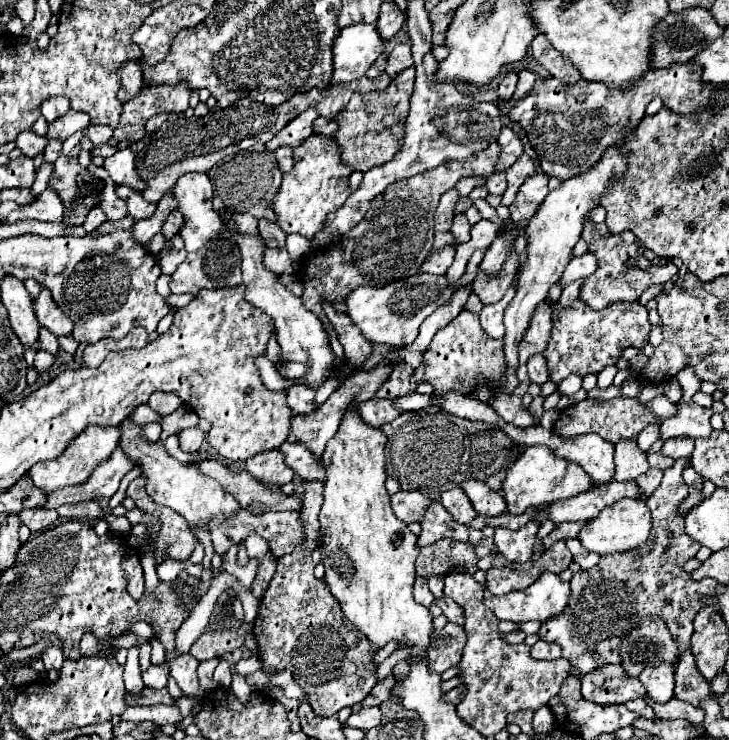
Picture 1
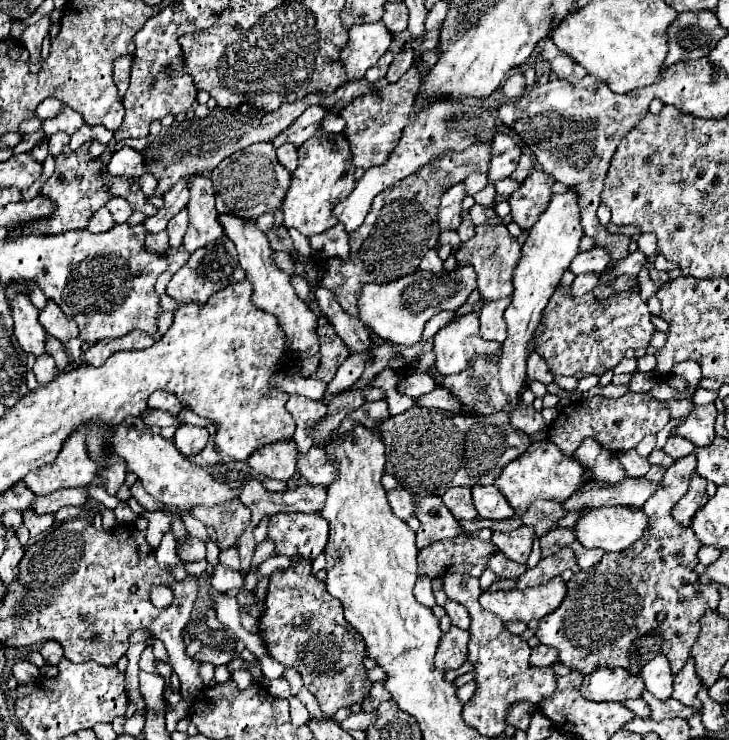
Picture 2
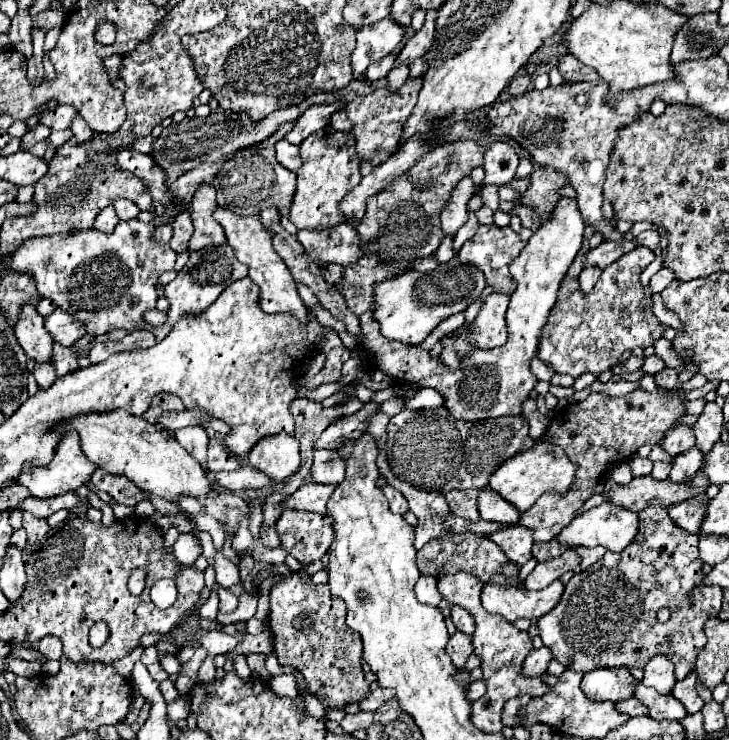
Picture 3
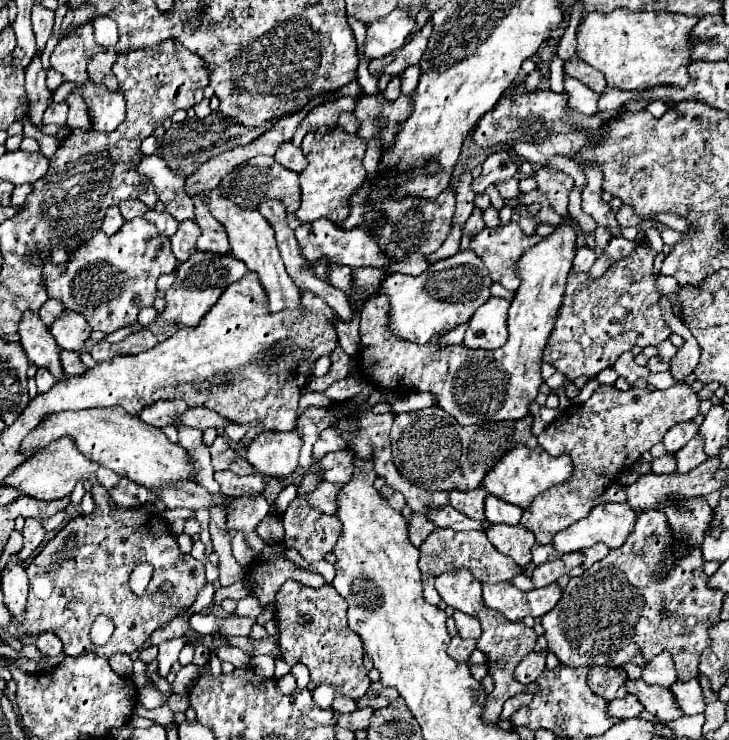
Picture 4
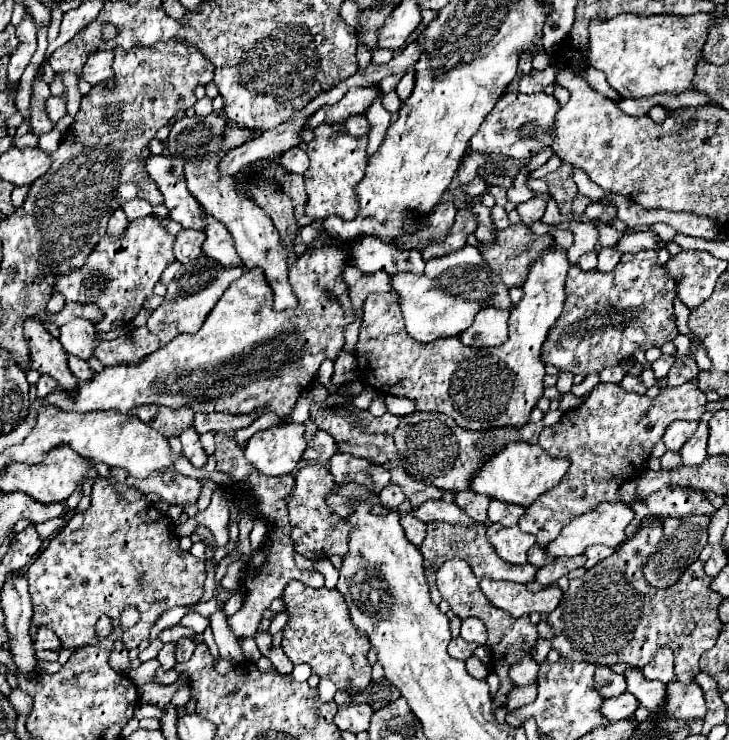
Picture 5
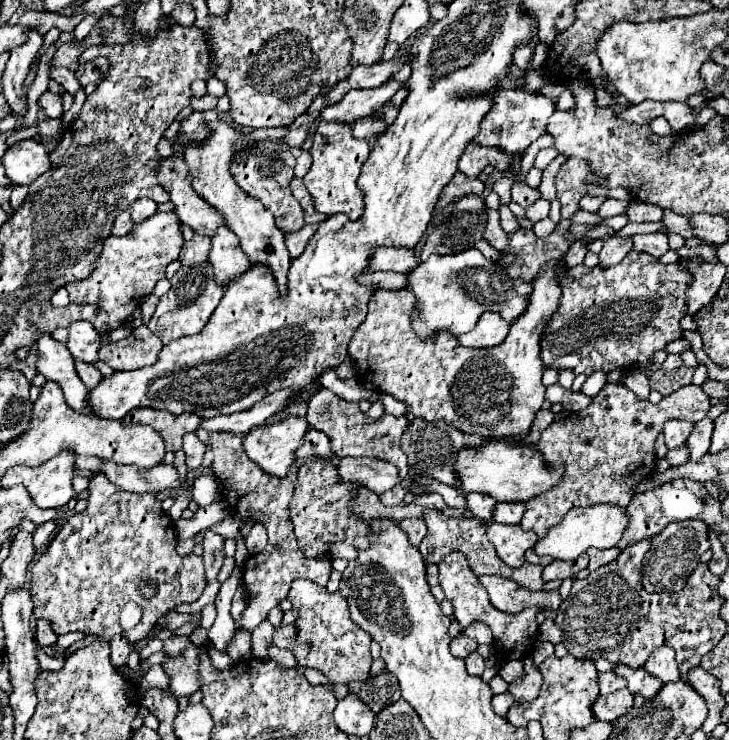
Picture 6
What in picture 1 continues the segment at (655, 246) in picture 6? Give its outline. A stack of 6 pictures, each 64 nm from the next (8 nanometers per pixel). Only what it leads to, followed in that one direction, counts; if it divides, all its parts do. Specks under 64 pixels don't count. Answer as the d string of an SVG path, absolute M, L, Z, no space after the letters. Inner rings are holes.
M586 252L586 254L582 254L582 256L576 256L576 258L572 258L570 264L566 266L560 284L570 284L570 282L574 282L574 280L586 278L586 276L590 276L596 268L598 268L598 260L596 260L596 256L594 256L592 252Z

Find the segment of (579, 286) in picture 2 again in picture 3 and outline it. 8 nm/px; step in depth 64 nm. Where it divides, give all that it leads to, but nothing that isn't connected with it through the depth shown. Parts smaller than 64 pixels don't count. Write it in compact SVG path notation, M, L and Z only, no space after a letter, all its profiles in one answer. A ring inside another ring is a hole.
M588 266L588 268L582 270L582 274L580 274L580 288L582 288L584 294L588 294L594 288L594 284L600 278L600 274L602 274L602 268L598 268L598 266Z

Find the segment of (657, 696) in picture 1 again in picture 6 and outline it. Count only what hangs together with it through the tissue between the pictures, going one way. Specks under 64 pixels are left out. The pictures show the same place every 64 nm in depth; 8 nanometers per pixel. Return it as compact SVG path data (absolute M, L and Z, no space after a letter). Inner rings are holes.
M654 648L654 652L648 656L644 670L656 678L660 678L664 684L666 682L678 682L678 666L674 660L674 650L672 648Z

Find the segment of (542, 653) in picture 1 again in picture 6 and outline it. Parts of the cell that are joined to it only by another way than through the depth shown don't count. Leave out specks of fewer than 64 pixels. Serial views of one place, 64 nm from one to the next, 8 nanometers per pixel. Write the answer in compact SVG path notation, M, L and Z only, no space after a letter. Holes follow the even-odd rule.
M510 660L510 662L506 662L506 664L498 670L498 676L504 678L508 684L514 682L516 678L522 678L522 676L524 676L524 664L522 664L522 660Z

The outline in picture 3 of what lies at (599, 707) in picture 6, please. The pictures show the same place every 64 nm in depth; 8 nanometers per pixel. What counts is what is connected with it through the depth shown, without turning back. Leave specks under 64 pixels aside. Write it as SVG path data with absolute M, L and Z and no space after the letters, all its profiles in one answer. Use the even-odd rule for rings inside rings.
M634 696L630 700L620 700L616 704L616 708L618 708L618 712L628 714L628 716L646 716L648 714L646 706L638 698L634 698Z

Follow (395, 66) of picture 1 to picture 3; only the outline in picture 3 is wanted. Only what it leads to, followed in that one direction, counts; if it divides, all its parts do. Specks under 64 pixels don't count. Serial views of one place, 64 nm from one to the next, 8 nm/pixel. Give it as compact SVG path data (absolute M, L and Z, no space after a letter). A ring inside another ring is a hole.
M408 62L402 64L402 68L392 68L388 74L388 90L396 92L398 86L402 86L408 78Z

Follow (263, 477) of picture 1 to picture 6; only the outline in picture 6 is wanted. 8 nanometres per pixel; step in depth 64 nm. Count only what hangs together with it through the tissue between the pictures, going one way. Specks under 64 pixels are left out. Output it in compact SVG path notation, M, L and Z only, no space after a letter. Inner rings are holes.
M288 416L270 426L254 426L244 438L244 450L264 472L286 476L306 430L308 422L300 416Z

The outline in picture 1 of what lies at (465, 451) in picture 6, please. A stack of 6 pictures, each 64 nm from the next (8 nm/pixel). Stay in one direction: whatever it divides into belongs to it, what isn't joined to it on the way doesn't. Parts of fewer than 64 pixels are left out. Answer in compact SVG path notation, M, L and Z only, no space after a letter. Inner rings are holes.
M546 446L526 448L524 454L520 454L506 472L508 474L502 482L502 492L508 502L508 510L512 514L522 514L522 512L526 512L526 508L540 506L540 504L552 504L554 500L564 500L564 498L576 496L592 486L590 476L582 470L580 464L554 456L554 452Z

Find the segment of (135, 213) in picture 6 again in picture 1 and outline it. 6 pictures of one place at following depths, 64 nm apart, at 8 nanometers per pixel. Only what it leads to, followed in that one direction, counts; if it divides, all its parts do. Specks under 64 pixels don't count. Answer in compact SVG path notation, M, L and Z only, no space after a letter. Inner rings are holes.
M92 164L88 169L90 173L104 181L104 190L102 190L102 200L100 200L100 206L102 210L106 212L108 220L122 220L128 216L128 208L126 208L126 202L122 198L116 196L116 184L109 177L108 173L103 167L97 167Z

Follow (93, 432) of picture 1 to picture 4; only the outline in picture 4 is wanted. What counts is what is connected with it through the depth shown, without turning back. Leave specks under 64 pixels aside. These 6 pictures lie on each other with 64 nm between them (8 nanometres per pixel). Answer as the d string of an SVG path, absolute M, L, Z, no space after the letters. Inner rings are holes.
M60 438L50 446L46 446L44 450L36 452L30 460L22 462L14 472L10 472L10 476L6 476L4 480L4 486L18 488L20 494L32 496L36 500L58 500L68 496L74 490L82 474L92 474L96 470L98 470L98 464L92 464L90 460L86 460L86 456L78 452L78 448L70 438Z

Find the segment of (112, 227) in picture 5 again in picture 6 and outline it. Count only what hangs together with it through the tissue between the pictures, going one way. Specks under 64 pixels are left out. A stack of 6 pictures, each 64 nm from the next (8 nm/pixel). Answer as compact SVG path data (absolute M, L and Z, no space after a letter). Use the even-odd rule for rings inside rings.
M124 210L124 212L116 218L114 228L112 228L112 234L114 234L114 236L126 236L132 226L134 226L134 220L132 220L132 216L130 216L130 210Z

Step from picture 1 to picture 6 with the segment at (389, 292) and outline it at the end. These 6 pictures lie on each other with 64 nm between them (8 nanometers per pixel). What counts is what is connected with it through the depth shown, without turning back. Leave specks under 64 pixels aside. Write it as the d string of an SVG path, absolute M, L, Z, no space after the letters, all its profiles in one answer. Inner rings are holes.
M476 248L450 256L434 254L410 272L408 280L408 290L412 290L418 298L414 310L414 330L420 338L428 338L438 332L462 336L476 326L484 312L496 312L512 324L526 310L528 296L518 294L506 272L502 272L502 268L494 268L494 262L486 260Z

